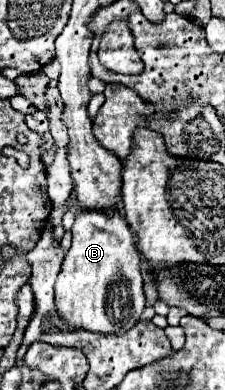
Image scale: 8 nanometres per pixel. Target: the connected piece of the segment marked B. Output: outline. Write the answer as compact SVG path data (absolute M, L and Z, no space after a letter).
M78 211L72 247L56 279L56 311L70 331L86 329L100 335L124 335L140 321L144 311L140 253L120 213L110 217L98 211Z

